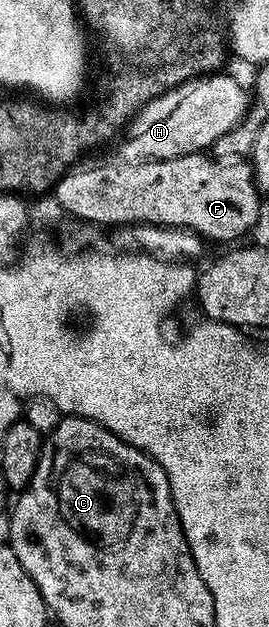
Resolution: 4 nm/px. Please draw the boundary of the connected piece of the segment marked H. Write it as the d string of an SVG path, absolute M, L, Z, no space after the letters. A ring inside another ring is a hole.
M212 73L189 79L178 87L154 98L135 115L130 124L131 132L119 147L118 158L123 161L146 161L148 159L172 159L182 155L206 152L225 133L229 133L242 121L249 106L249 91L242 87L231 75Z

